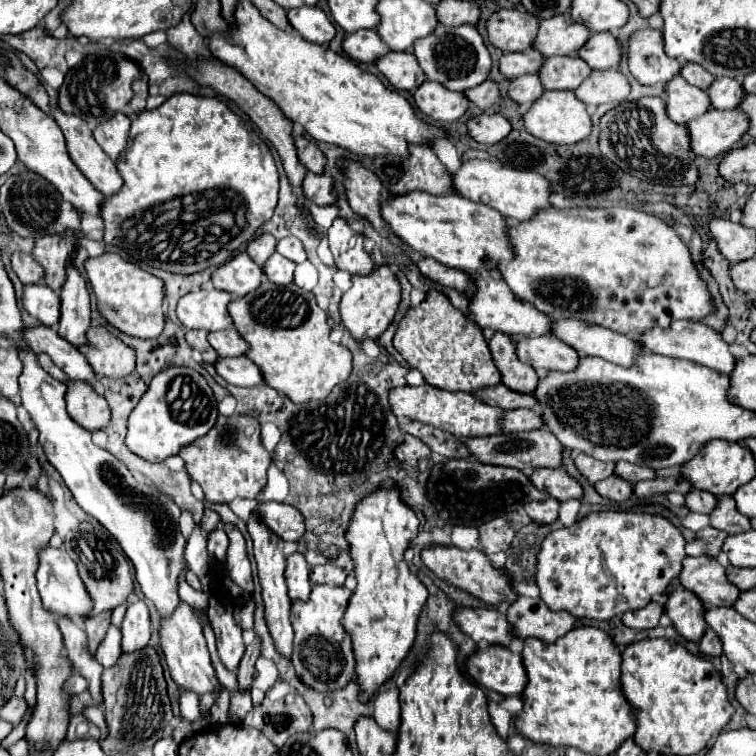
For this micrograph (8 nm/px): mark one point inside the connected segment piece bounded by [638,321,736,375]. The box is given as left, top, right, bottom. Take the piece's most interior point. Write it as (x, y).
(691, 340)

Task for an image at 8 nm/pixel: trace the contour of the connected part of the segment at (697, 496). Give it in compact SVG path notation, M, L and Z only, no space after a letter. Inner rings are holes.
M692 489L686 497L686 505L694 513L710 513L716 507L716 503L718 503L716 495L710 495L710 493L698 491L698 489Z

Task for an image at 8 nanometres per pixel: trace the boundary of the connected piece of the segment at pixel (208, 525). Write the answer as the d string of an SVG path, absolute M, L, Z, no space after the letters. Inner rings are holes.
M204 509L204 517L202 517L202 521L200 521L200 527L202 527L206 533L210 533L212 529L218 527L218 523L220 523L220 515L218 515L216 511L212 511L212 509Z

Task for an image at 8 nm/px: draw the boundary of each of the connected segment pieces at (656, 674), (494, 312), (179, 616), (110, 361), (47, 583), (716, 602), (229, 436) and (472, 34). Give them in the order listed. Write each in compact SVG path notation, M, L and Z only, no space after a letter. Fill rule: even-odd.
M644 639L622 651L622 693L632 707L640 709L634 741L644 751L656 751L662 755L694 755L706 749L708 741L718 735L734 715L722 675L714 669L710 659L692 655L686 647L668 639Z
M474 275L476 293L470 297L470 311L476 315L476 323L484 329L490 327L494 331L502 331L506 335L524 335L524 337L542 337L550 335L550 317L542 315L542 311L534 311L530 303L518 299L504 281L492 281L486 275Z
M180 603L180 607L174 611L174 615L170 619L162 619L160 647L164 651L164 657L166 657L166 663L170 669L170 677L182 691L192 691L196 695L222 691L222 685L216 679L216 671L214 671L210 655L208 655L208 647L206 647L206 639L202 635L200 621L196 619L196 615L192 613L192 609L186 603Z
M92 325L88 329L88 345L80 351L86 355L94 373L100 377L122 377L134 371L134 349L126 347L106 327Z
M46 547L40 551L40 567L38 567L36 579L38 579L38 591L40 591L46 611L50 611L58 617L68 617L78 625L82 625L90 617L92 599L76 571L76 563L70 559L70 555L64 549Z
M708 555L684 559L680 585L694 591L704 605L712 607L732 607L740 595L740 589L730 585L724 567Z
M252 415L226 417L226 427L224 423L216 423L210 433L190 443L190 447L184 447L178 455L184 459L188 475L200 483L210 503L230 503L236 497L256 499L266 485L266 469L272 461L260 441L258 419Z
M440 25L430 37L418 39L414 43L414 55L420 61L420 67L426 73L426 79L438 81L452 91L466 91L482 81L488 79L492 57L474 25L460 25L460 27L446 27Z

